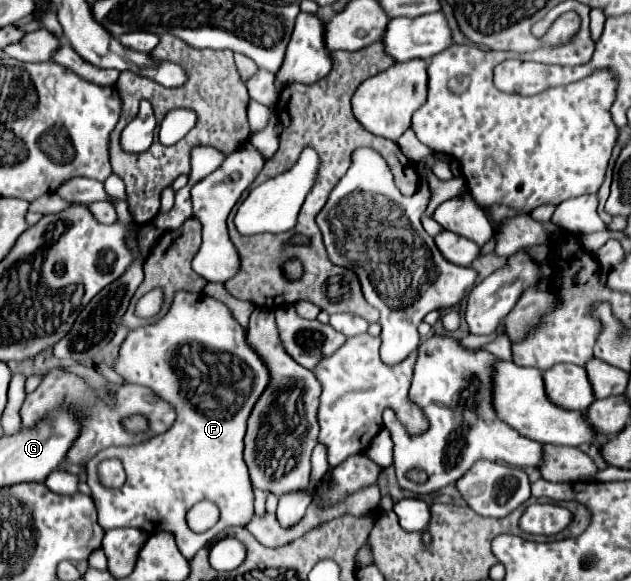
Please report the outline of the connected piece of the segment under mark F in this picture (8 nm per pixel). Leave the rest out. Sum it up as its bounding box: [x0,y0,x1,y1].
[87,292,269,560]

